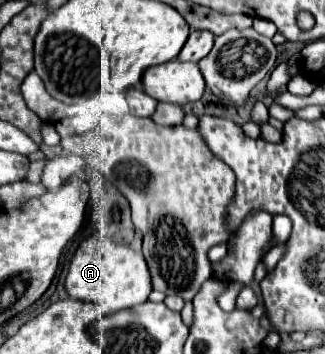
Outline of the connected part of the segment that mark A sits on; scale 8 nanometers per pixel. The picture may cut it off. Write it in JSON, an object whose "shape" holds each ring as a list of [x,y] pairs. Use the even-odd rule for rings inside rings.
{"shape":[[[93,235],[85,239],[77,247],[75,255],[71,257],[69,271],[65,277],[65,289],[69,297],[97,303],[105,315],[111,315],[111,313],[117,313],[119,309],[131,309],[139,303],[145,303],[151,293],[151,275],[147,271],[147,265],[141,253],[135,253],[127,245],[119,245],[119,243],[113,243],[111,239]]]}

